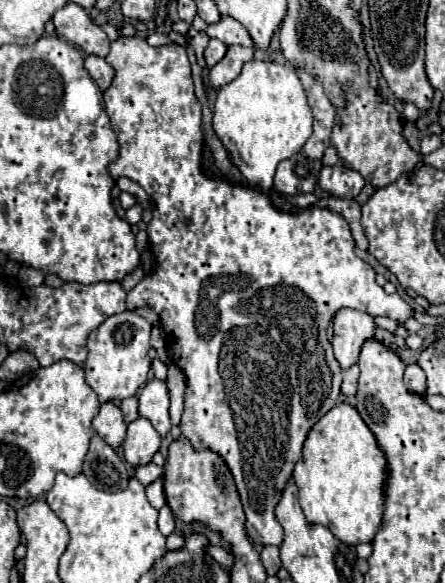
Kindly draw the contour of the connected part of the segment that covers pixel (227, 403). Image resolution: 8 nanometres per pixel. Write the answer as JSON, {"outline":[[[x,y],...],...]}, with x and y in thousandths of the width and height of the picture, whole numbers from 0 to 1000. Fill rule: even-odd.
{"outline":[[[308,62],[267,65],[267,69],[249,72],[249,86],[236,103],[258,117],[258,134],[254,134],[254,144],[245,148],[245,154],[231,158],[231,175],[236,175],[236,192],[249,206],[249,220],[263,230],[267,250],[272,250],[267,271],[245,285],[245,298],[254,309],[267,309],[272,302],[281,302],[281,305],[317,316],[321,326],[339,336],[339,343],[348,350],[344,377],[330,388],[330,401],[335,401],[339,429],[353,443],[353,460],[344,470],[326,473],[285,504],[285,532],[308,532],[308,528],[330,525],[357,539],[366,566],[375,573],[375,587],[384,590],[384,604],[393,614],[389,621],[411,635],[416,659],[420,659],[416,707],[411,707],[411,717],[402,727],[411,748],[425,751],[429,762],[447,772],[452,768],[483,772],[510,792],[515,806],[524,810],[524,820],[528,820],[528,830],[533,830],[546,871],[551,871],[555,919],[582,937],[600,937],[600,933],[627,937],[636,930],[636,906],[627,902],[627,895],[618,889],[618,868],[631,858],[631,847],[645,834],[645,823],[654,820],[663,792],[676,786],[676,768],[681,768],[681,758],[685,758],[694,738],[762,690],[766,631],[762,631],[762,621],[748,611],[748,597],[730,576],[739,552],[766,528],[789,528],[834,539],[834,542],[874,542],[906,556],[928,539],[928,528],[897,504],[870,504],[843,484],[843,463],[798,436],[798,415],[789,408],[784,384],[762,364],[748,364],[739,357],[717,357],[717,353],[703,353],[703,357],[690,357],[676,364],[636,364],[636,360],[618,357],[609,350],[609,343],[600,340],[600,333],[587,326],[555,322],[555,319],[519,319],[506,309],[474,309],[452,298],[452,288],[447,288],[447,274],[452,274],[452,261],[456,261],[452,257],[456,254],[452,178],[434,158],[429,117],[425,117],[425,103],[420,103],[411,79],[384,75],[384,79],[344,82],[330,75],[326,65],[308,65]],[[420,374],[429,374],[429,384],[416,384]]]}

